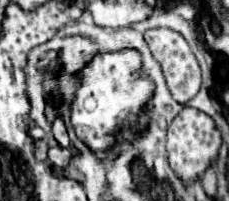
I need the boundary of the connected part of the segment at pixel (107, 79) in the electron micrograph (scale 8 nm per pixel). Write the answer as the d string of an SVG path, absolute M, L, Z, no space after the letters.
M135 50L113 52L113 54L97 54L93 62L83 70L83 84L77 92L77 100L73 102L71 122L81 140L87 142L91 150L109 150L115 148L115 136L109 132L115 126L123 126L123 118L133 112L143 122L143 106L153 92L153 84L139 76L141 56Z

